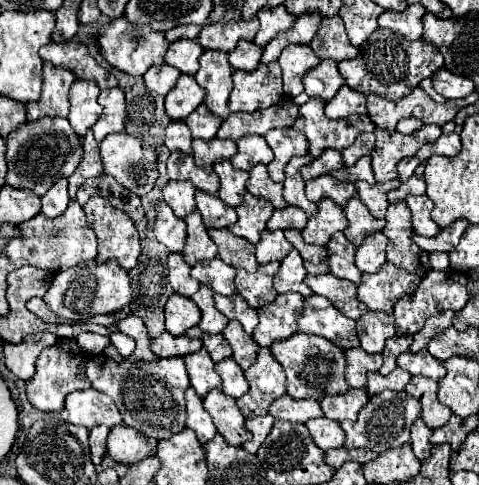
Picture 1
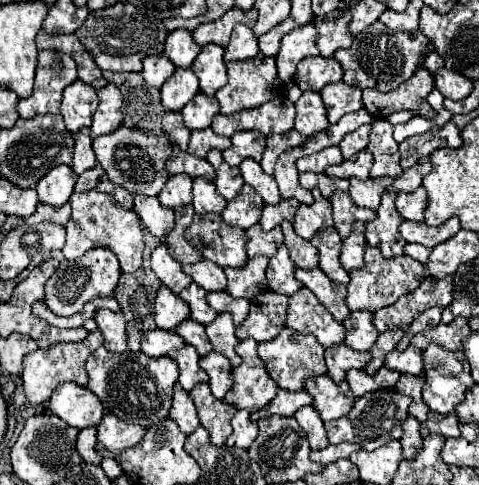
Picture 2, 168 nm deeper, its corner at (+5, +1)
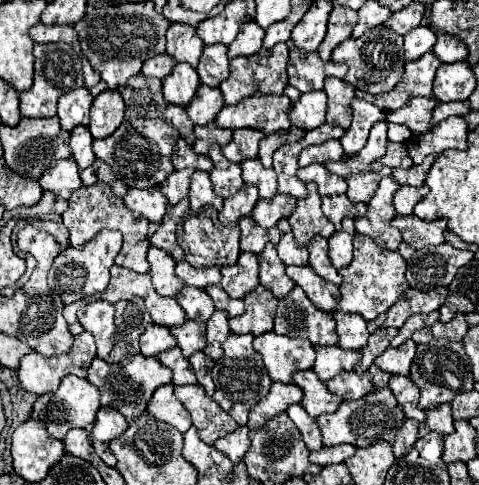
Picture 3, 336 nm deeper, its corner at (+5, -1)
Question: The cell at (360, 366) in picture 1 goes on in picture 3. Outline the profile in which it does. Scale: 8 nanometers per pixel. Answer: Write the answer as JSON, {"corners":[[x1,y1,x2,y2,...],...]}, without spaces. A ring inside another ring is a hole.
{"corners":[[322,346,316,348,314,372,322,382,328,382,336,374,344,370,354,370,354,366,362,360,360,352,346,352,340,346]]}

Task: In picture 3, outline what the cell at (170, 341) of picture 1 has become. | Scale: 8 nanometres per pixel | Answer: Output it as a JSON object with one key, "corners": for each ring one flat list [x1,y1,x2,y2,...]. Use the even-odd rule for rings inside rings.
{"corners":[[150,324,146,332,140,336,140,350,144,356,158,356,160,352,166,352,176,346,176,338,170,334,166,326]]}

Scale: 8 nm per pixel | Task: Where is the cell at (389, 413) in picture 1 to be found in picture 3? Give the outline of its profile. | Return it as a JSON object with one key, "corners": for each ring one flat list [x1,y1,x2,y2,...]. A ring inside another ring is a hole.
{"corners":[[390,388,366,394,358,400,344,400,344,404,334,414,322,414,316,418,322,432,324,446,336,446,336,444,348,442,348,444,354,444,356,448,366,448,382,440,394,442,404,420,406,420,404,410,396,402]]}

